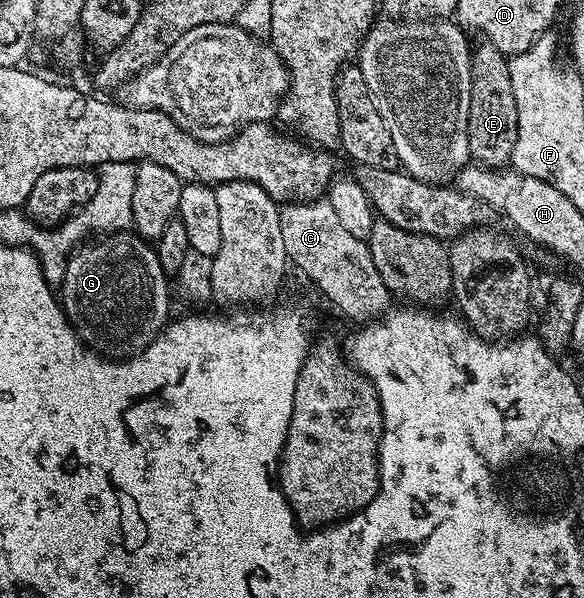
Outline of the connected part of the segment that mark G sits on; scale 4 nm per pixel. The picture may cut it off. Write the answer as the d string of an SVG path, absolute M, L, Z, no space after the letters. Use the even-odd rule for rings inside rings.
M133 231L106 234L95 240L98 240L95 244L87 243L71 251L60 285L62 310L70 319L74 331L87 345L99 346L98 344L104 343L107 332L110 336L126 336L128 343L135 344L133 347L141 350L153 342L155 336L171 319L170 288L166 285L168 275L161 268L160 258L155 249Z

